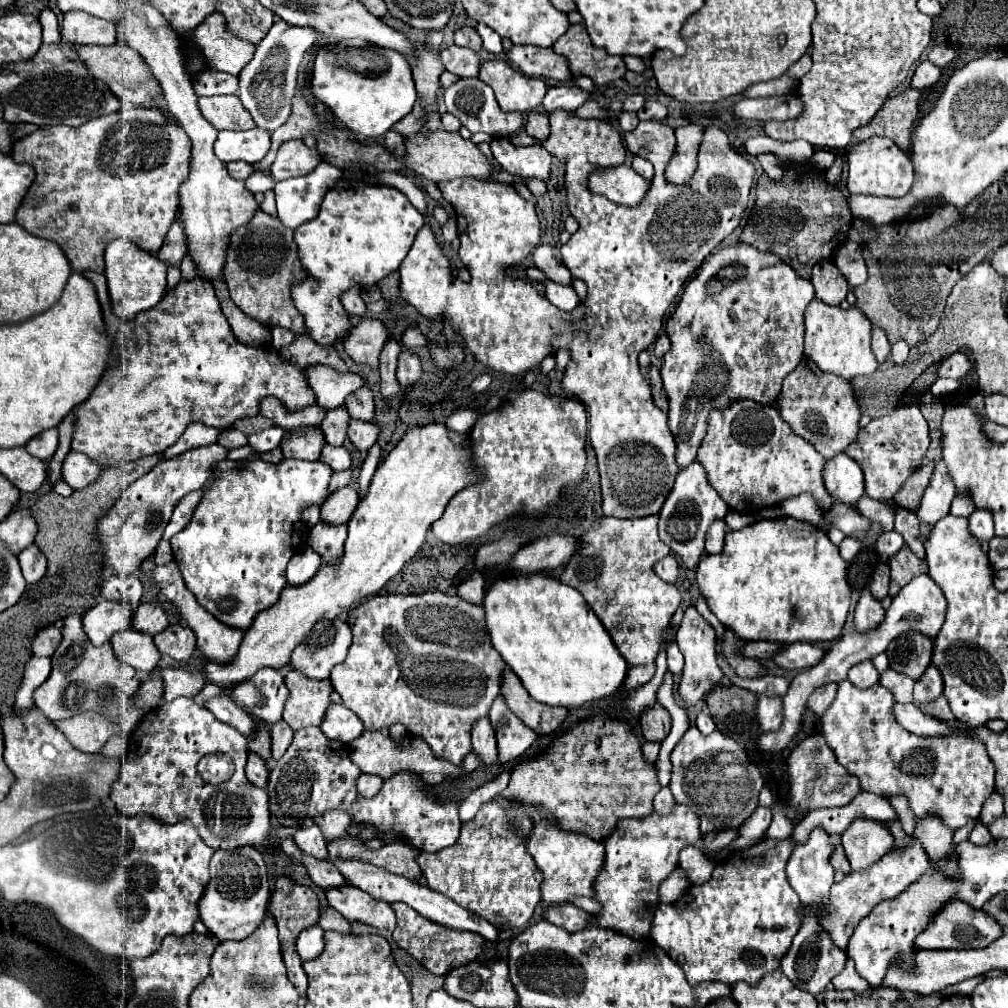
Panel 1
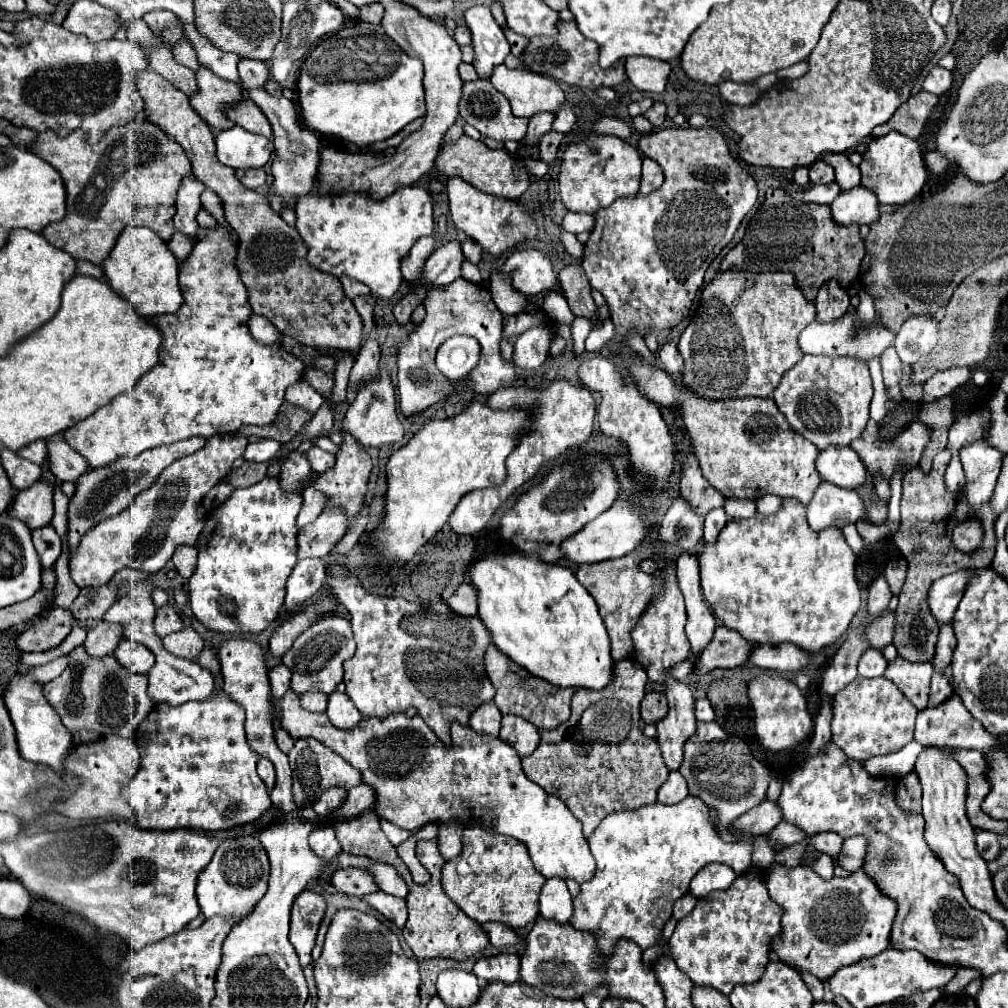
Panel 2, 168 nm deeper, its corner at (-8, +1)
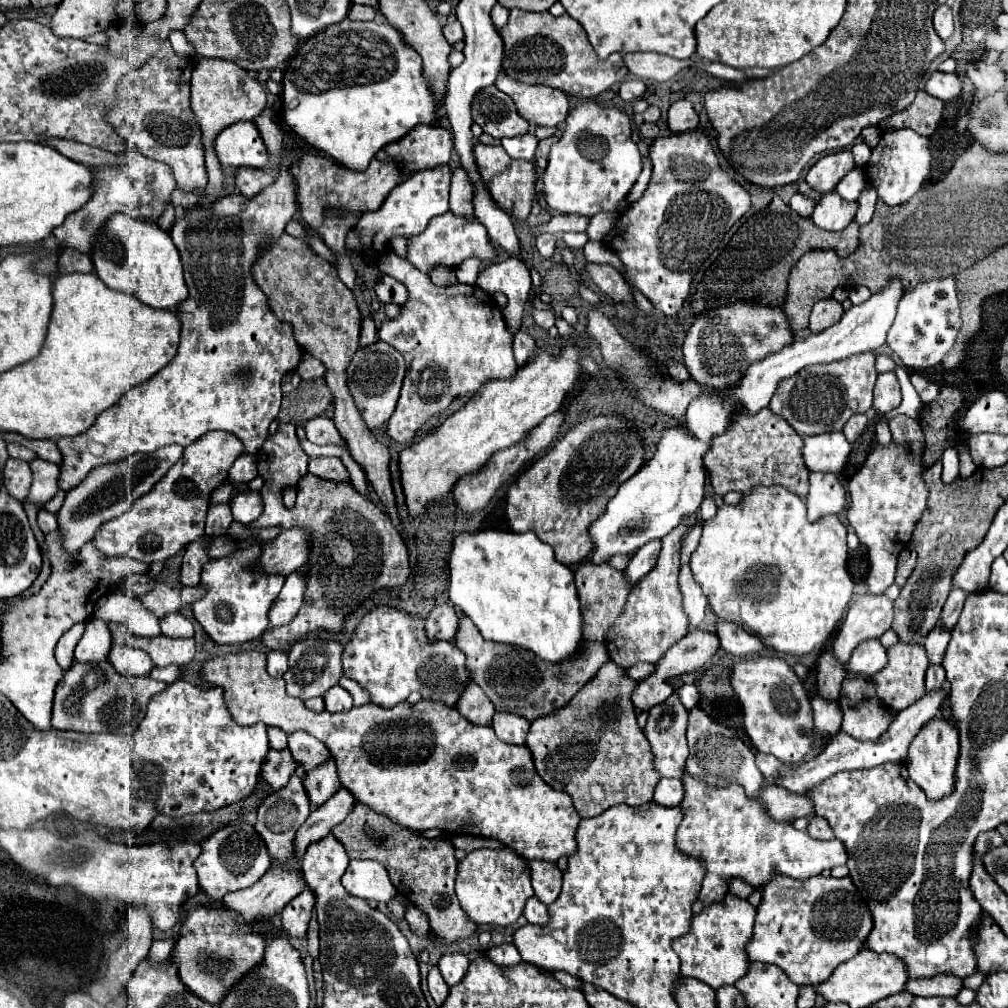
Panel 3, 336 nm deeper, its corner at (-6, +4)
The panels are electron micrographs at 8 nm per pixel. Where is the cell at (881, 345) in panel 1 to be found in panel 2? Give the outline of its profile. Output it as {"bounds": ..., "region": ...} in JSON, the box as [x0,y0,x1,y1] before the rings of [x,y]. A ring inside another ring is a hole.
{"bounds":[880,345,902,401],"region":[[[890,345],[890,347],[880,355],[880,363],[882,363],[884,385],[888,387],[888,395],[890,395],[894,401],[902,401],[902,393],[900,393],[902,361],[900,361],[894,345]]]}

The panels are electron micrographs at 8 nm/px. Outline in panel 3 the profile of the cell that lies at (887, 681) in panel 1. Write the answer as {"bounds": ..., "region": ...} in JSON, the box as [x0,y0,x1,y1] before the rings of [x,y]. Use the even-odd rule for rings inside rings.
{"bounds":[874,642,930,712],"region":[[[898,642],[898,644],[890,646],[888,648],[888,664],[884,666],[884,670],[874,674],[874,686],[876,686],[878,698],[886,706],[892,706],[896,712],[900,712],[906,706],[918,702],[918,698],[922,698],[922,694],[926,692],[924,674],[926,674],[928,664],[930,662],[928,662],[928,656],[926,656],[926,650],[924,650],[922,644]]]}

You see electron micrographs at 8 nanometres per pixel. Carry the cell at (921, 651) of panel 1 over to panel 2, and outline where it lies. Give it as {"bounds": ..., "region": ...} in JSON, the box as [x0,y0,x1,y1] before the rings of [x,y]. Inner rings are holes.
{"bounds":[894,449,996,663],"region":[[[944,449],[934,457],[930,473],[922,473],[920,467],[916,467],[916,469],[908,471],[902,479],[902,525],[900,525],[900,531],[894,535],[894,543],[908,561],[908,573],[906,573],[906,583],[900,593],[900,605],[896,609],[898,627],[896,627],[894,645],[902,659],[916,661],[916,663],[932,661],[934,651],[936,651],[936,641],[938,641],[938,629],[940,629],[940,625],[936,625],[934,617],[928,613],[928,607],[924,603],[928,585],[934,579],[944,577],[948,573],[956,573],[960,569],[984,567],[986,565],[984,557],[988,557],[988,565],[994,559],[996,537],[994,537],[992,525],[996,521],[996,515],[992,515],[992,509],[988,509],[988,505],[984,505],[980,509],[968,509],[968,503],[966,503],[966,497],[962,491],[958,491],[958,493],[946,491],[944,469],[946,469],[948,461],[950,461],[950,453]],[[968,517],[976,517],[976,519],[984,521],[984,529],[986,529],[984,545],[974,555],[964,555],[964,553],[952,549],[952,539],[950,539],[952,525],[956,525],[956,521],[964,521]],[[916,547],[922,547],[922,551],[916,553],[914,551]]]}

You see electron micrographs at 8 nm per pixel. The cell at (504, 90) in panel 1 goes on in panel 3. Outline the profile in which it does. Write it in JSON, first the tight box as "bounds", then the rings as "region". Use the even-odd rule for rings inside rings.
{"bounds":[496,74,568,126],"region":[[[504,74],[498,76],[496,88],[506,92],[522,118],[532,126],[560,126],[568,116],[568,98],[562,90],[550,90],[550,86],[522,86]]]}

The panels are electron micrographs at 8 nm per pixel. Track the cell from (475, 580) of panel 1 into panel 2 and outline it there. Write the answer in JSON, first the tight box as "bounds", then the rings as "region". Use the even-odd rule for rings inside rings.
{"bounds":[448,581,478,617],"region":[[[464,581],[458,587],[458,591],[448,599],[448,605],[456,613],[460,613],[464,617],[474,617],[474,615],[478,615],[478,601],[476,601],[476,597],[478,597],[476,585],[470,583],[470,581]]]}

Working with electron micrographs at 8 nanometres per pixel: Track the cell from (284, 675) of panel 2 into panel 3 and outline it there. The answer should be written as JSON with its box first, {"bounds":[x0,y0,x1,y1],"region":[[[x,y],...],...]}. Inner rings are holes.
{"bounds":[268,652,288,676],"region":[[[268,652],[268,672],[270,676],[282,676],[288,670],[288,654],[286,652]]]}

